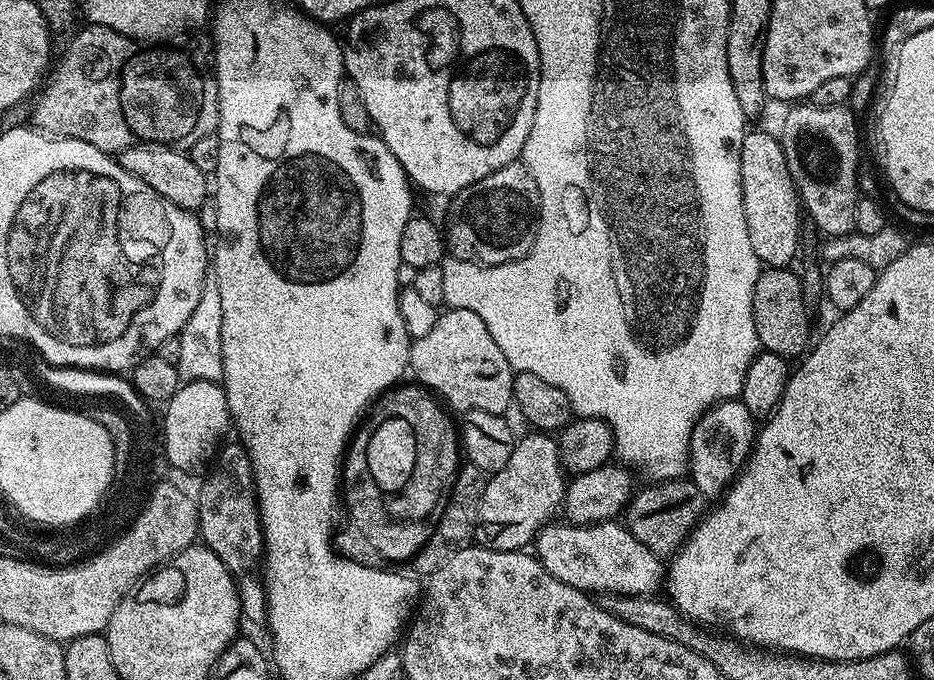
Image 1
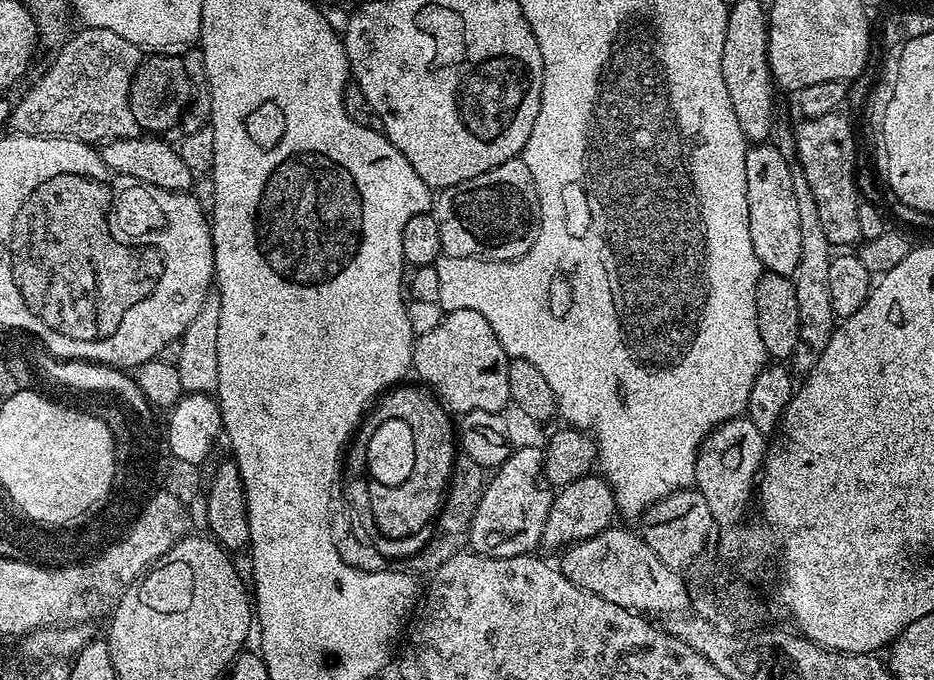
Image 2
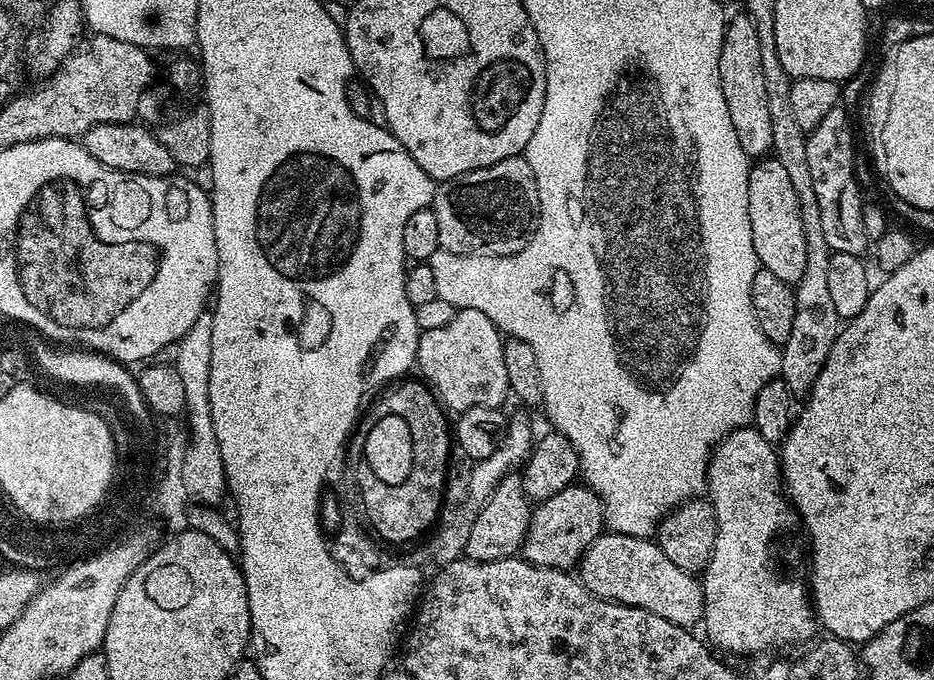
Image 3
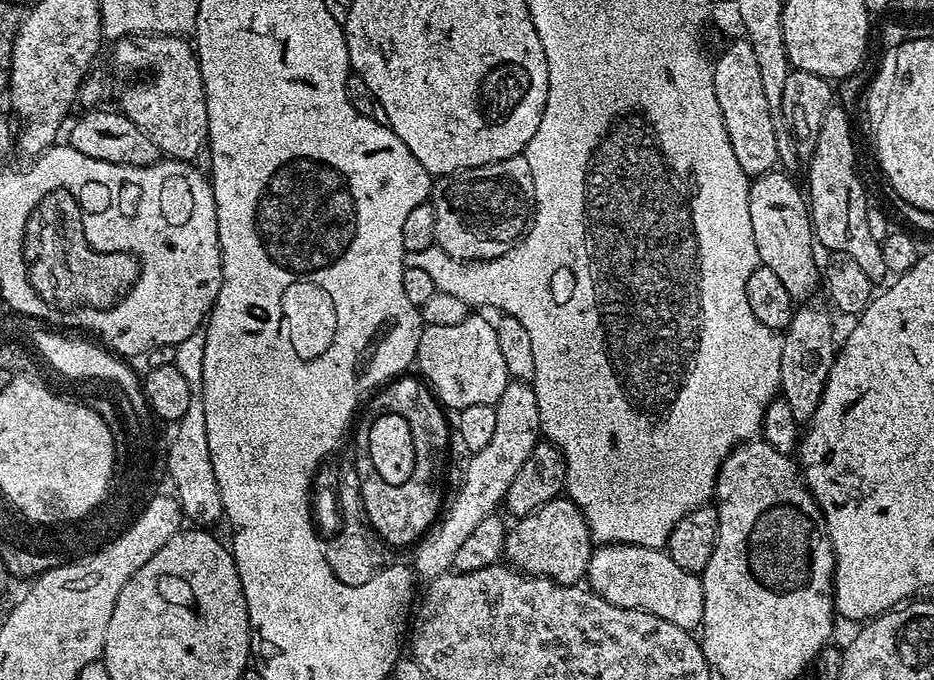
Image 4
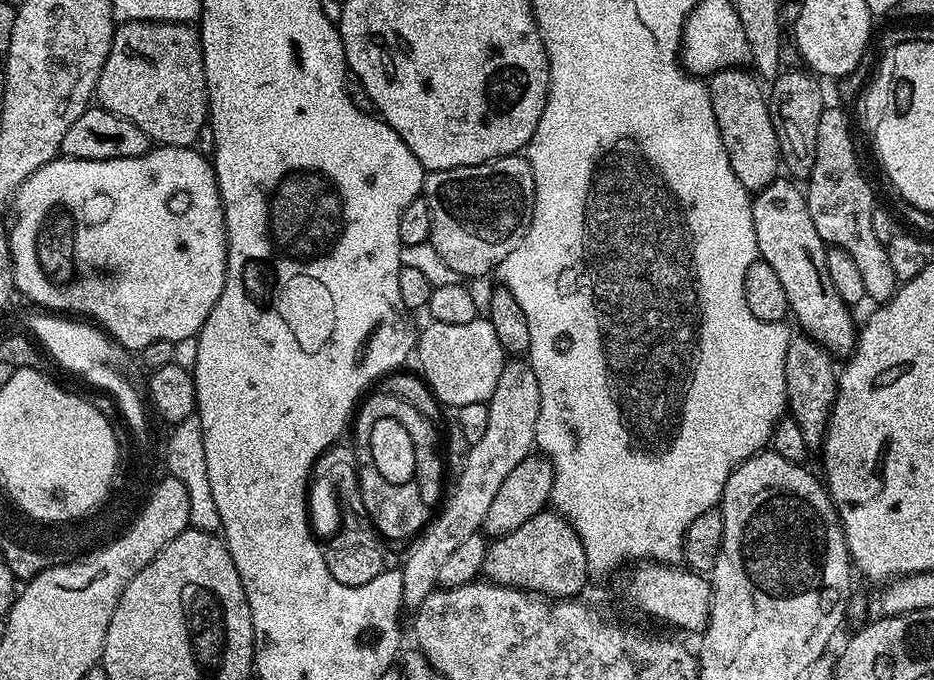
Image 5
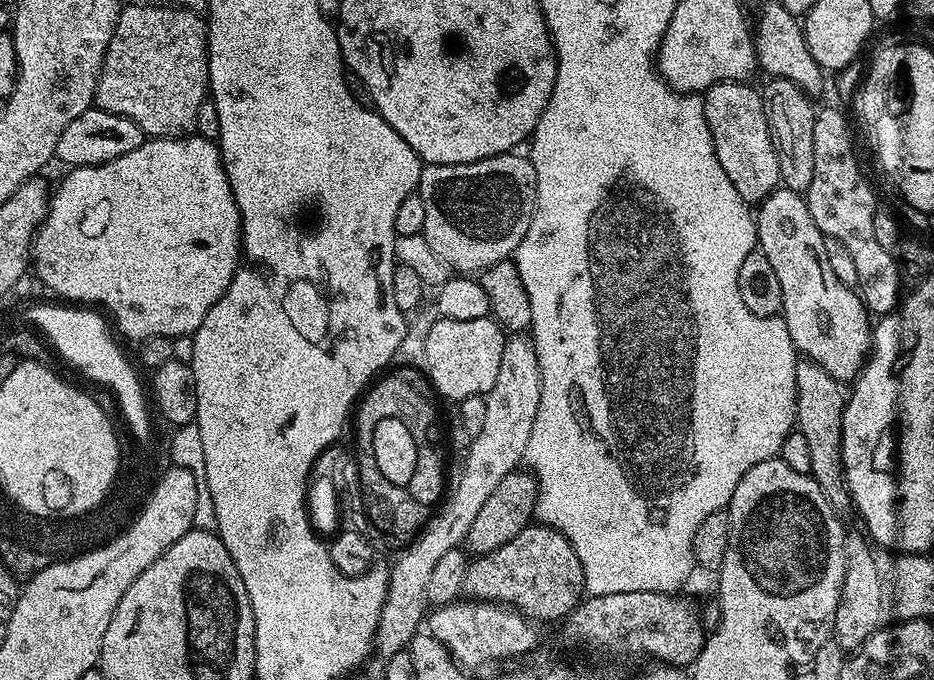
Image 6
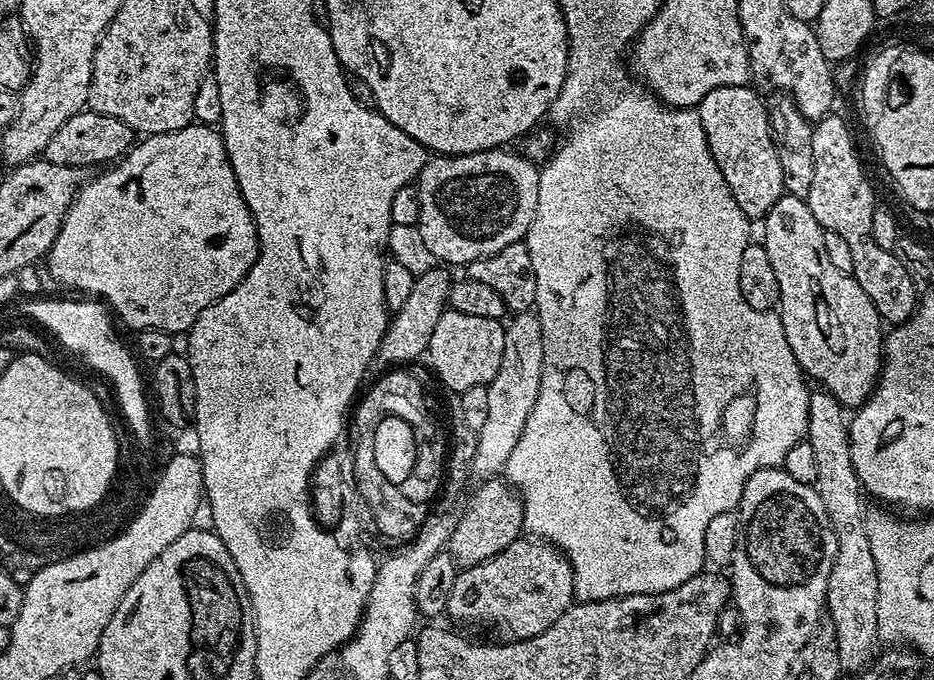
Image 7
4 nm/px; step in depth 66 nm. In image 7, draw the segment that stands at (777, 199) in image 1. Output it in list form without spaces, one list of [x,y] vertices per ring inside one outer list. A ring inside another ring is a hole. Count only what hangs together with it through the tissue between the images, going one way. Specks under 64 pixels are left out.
[[[787,194],[780,196],[778,202],[774,202],[774,206],[762,218],[762,224],[764,224],[762,243],[766,254],[770,254],[770,263],[774,265],[774,275],[778,277],[778,290],[780,291],[778,311],[780,313],[780,321],[782,322],[782,330],[786,330],[786,342],[790,342],[790,350],[794,350],[794,358],[799,362],[801,372],[804,373],[809,381],[817,380],[820,383],[817,385],[823,391],[829,392],[839,404],[844,405],[845,409],[855,410],[859,408],[860,405],[868,401],[872,391],[876,388],[876,382],[880,378],[880,370],[882,367],[882,332],[880,336],[882,321],[878,310],[874,310],[874,302],[870,302],[870,298],[866,298],[866,290],[862,290],[862,286],[858,286],[858,282],[851,274],[842,270],[834,270],[830,258],[826,258],[824,232],[821,229],[818,218],[814,218],[814,214],[810,214],[810,206],[807,200],[794,198]]]

